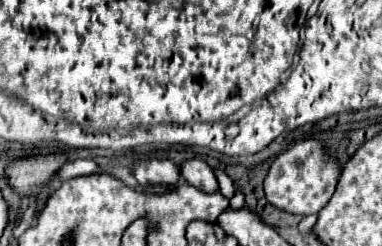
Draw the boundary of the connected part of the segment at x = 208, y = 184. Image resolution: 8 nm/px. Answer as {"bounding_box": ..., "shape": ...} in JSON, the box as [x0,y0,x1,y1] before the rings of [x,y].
{"bounding_box":[181,159,219,193],"shape":[[[191,159],[191,161],[183,163],[181,169],[183,169],[183,179],[189,185],[197,187],[199,191],[203,191],[203,193],[215,193],[215,189],[219,189],[215,171],[207,163],[203,163],[199,159]]]}

